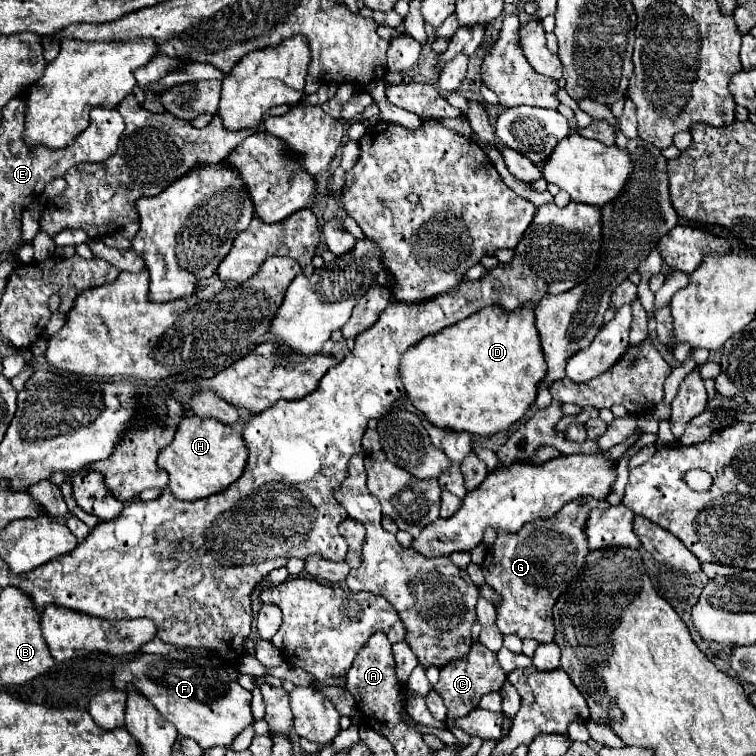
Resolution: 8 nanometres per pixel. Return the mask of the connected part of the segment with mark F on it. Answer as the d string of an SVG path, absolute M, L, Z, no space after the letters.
M170 651L166 655L154 655L154 653L142 653L132 661L118 663L112 675L114 689L126 691L128 685L134 685L150 703L158 709L158 713L170 721L176 731L184 737L194 739L204 751L210 747L226 747L234 741L234 737L248 725L254 723L252 711L250 711L250 701L252 693L240 687L238 683L232 683L228 673L222 669L222 661L216 657L196 657L188 651Z

